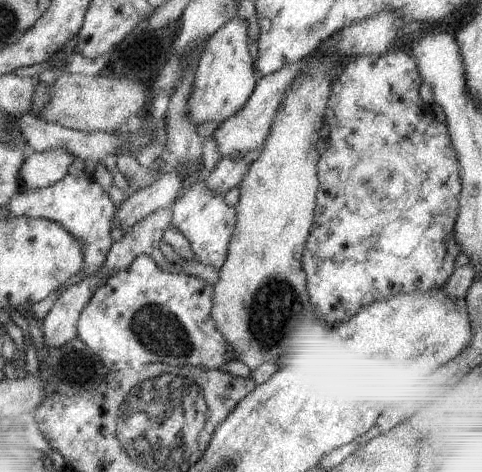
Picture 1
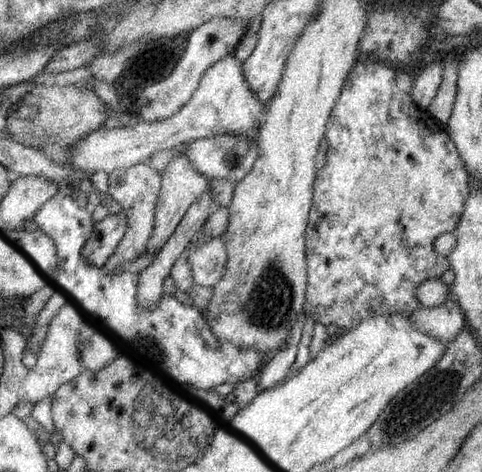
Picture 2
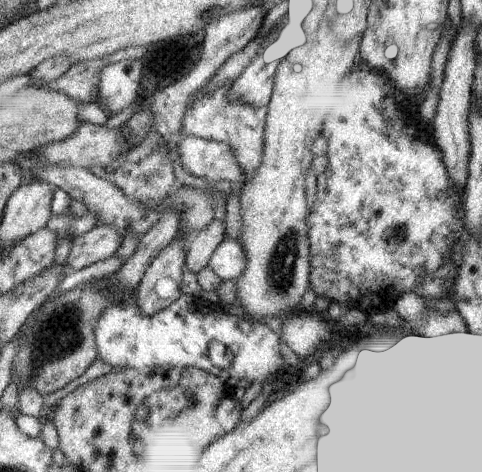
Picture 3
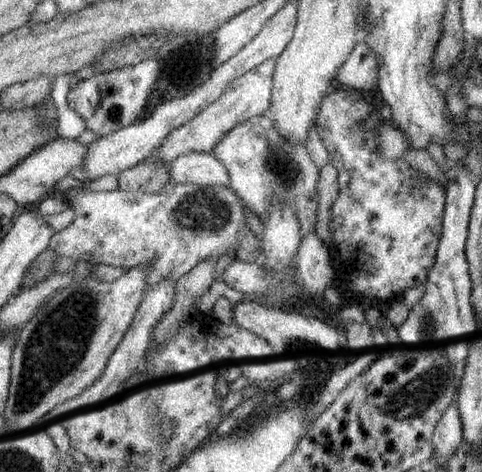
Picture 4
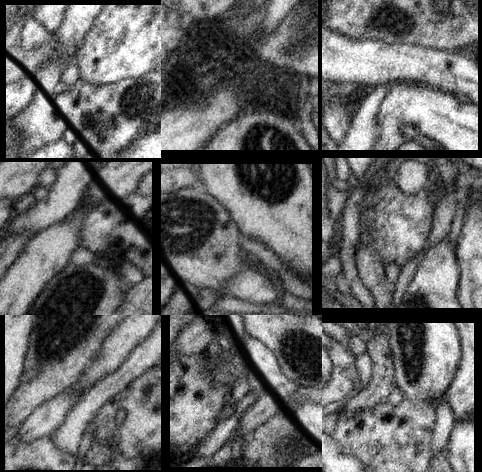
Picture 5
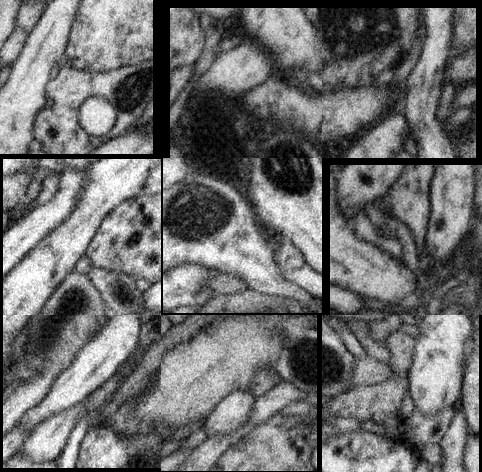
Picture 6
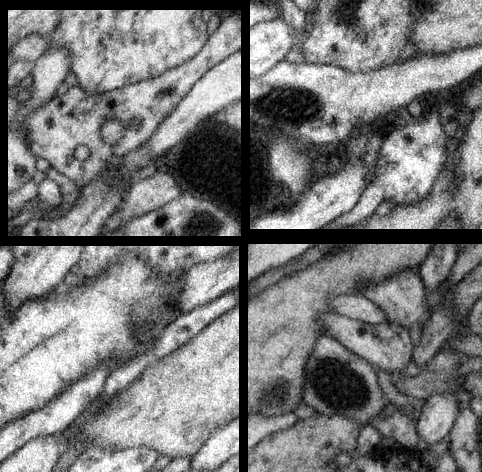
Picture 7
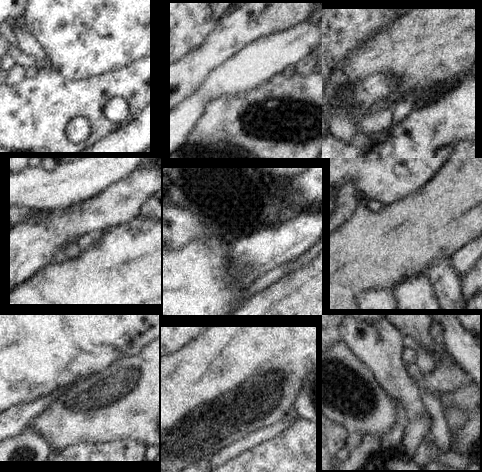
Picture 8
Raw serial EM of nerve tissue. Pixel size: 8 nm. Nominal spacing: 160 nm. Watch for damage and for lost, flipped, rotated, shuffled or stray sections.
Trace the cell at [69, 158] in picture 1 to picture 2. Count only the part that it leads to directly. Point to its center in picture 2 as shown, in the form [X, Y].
[27, 195]

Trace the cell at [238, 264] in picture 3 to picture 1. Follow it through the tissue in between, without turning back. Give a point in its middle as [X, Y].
[207, 220]

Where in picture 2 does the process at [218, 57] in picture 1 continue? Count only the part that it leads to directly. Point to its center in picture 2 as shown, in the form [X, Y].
[223, 105]

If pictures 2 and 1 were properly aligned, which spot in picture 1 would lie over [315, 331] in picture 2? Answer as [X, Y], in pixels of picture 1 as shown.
[321, 325]

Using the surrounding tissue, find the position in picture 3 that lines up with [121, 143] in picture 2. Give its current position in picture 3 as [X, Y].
[127, 137]

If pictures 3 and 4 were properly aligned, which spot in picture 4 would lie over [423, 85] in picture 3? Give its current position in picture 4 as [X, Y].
[425, 95]

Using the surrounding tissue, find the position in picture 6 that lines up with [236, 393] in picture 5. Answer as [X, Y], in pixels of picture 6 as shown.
[212, 405]

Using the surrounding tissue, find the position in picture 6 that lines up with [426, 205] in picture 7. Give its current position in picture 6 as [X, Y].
[426, 221]

